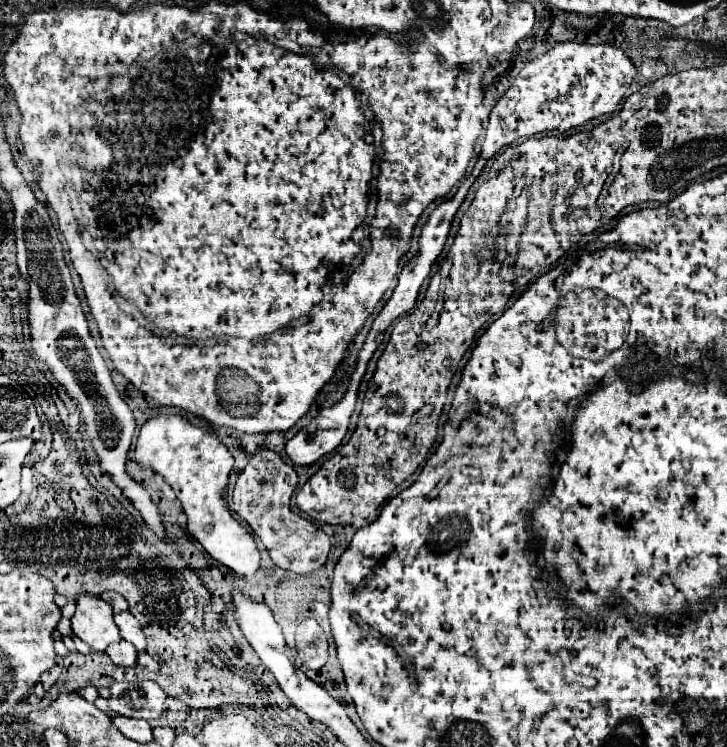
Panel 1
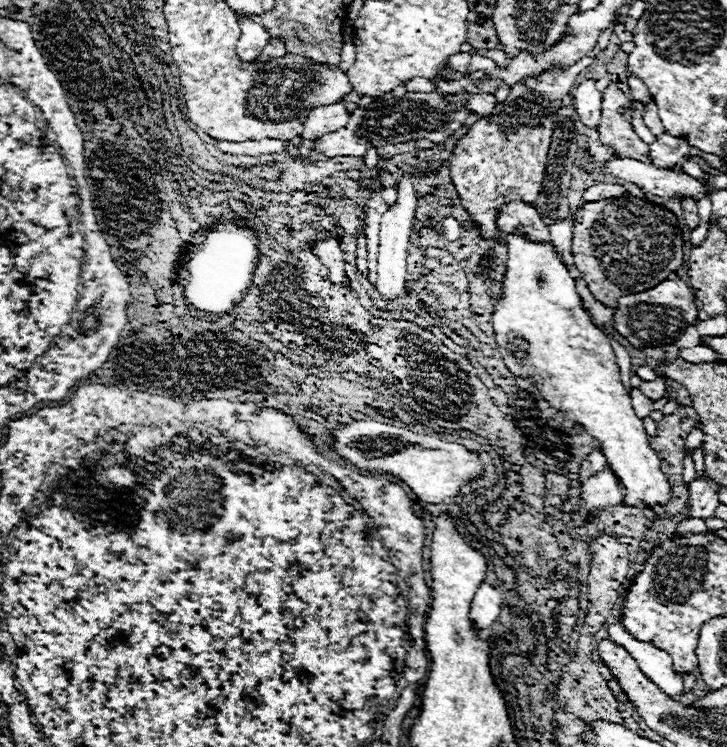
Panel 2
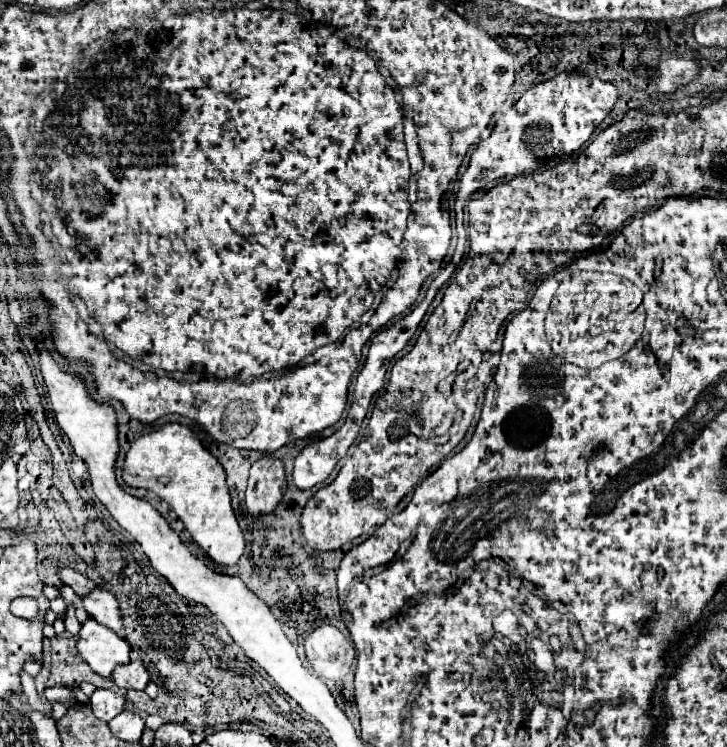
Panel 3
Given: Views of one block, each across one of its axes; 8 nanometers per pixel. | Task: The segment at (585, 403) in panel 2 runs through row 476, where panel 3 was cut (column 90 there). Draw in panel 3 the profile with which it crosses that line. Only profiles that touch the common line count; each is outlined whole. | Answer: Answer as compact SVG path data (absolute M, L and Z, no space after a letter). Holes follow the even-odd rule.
M88 618L82 624L78 638L78 652L90 664L90 668L102 678L110 678L114 668L130 662L130 644L116 636L110 628Z

